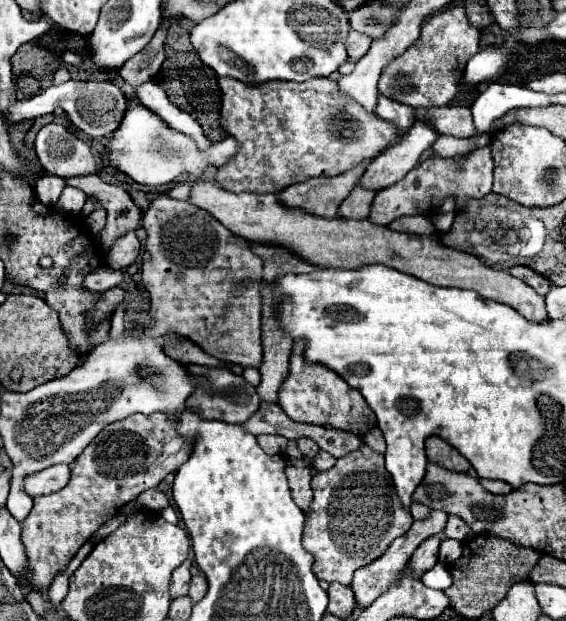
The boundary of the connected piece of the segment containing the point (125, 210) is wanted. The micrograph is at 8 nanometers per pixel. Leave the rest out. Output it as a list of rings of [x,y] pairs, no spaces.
[[[97,174],[65,178],[65,186],[85,190],[89,198],[95,198],[107,210],[107,224],[99,234],[101,248],[105,252],[113,246],[113,240],[117,240],[117,236],[125,236],[125,232],[131,232],[139,226],[141,212],[121,186],[105,184]]]

